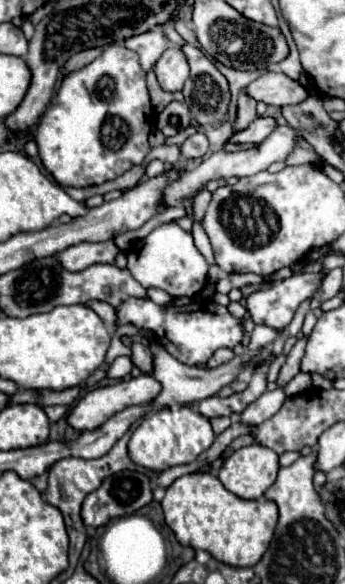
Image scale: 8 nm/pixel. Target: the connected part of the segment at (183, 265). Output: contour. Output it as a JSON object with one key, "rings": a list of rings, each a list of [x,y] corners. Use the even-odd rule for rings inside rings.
{"rings":[[[174,223],[160,225],[128,251],[128,269],[132,277],[146,289],[162,289],[176,297],[194,297],[206,285],[208,263],[196,249],[192,235]]]}

